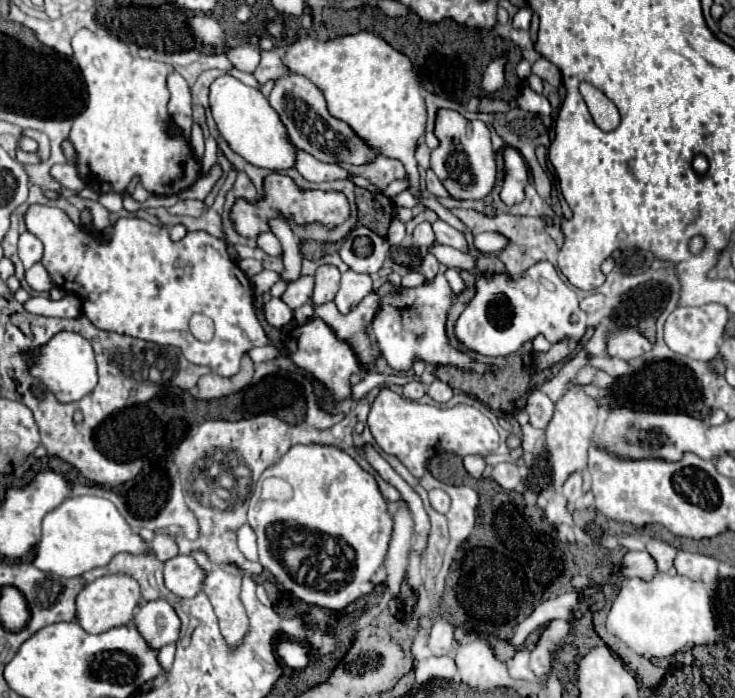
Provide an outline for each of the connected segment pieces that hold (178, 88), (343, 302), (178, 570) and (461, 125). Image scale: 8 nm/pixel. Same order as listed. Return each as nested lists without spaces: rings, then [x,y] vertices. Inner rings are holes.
[[[172,72],[168,76],[168,90],[170,90],[170,102],[168,102],[168,112],[172,114],[174,122],[178,128],[190,136],[190,126],[192,126],[192,92],[186,84],[186,80],[178,74]]]
[[[346,270],[342,274],[342,280],[340,280],[340,290],[334,298],[334,304],[336,308],[342,312],[342,314],[348,314],[354,306],[360,304],[360,300],[372,290],[372,280],[368,274],[358,274],[354,270]]]
[[[174,556],[164,564],[164,584],[180,598],[192,598],[202,590],[204,572],[192,556]]]
[[[440,108],[436,112],[434,134],[440,144],[432,150],[430,166],[448,194],[460,200],[482,200],[488,196],[496,184],[496,160],[486,124],[482,120],[472,120],[472,126],[468,126],[468,120],[460,112]]]

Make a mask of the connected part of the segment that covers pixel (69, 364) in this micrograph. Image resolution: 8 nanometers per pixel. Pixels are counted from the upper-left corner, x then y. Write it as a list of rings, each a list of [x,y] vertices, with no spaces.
[[[60,332],[56,334],[46,346],[38,350],[38,358],[30,362],[32,376],[40,378],[60,402],[76,402],[82,396],[90,394],[96,386],[96,360],[94,350],[86,338],[74,332]]]

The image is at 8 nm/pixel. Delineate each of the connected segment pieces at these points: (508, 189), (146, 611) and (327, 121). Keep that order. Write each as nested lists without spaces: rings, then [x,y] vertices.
[[[512,146],[504,148],[502,158],[504,158],[506,176],[504,176],[504,184],[500,190],[500,200],[506,206],[512,206],[524,200],[524,188],[529,182],[529,172],[524,158]]]
[[[152,600],[134,610],[134,626],[144,634],[152,650],[174,644],[180,632],[180,620],[166,600]]]
[[[286,74],[282,78],[276,78],[268,100],[270,106],[276,110],[276,114],[280,114],[280,120],[284,122],[284,128],[288,130],[292,142],[300,150],[312,154],[314,158],[322,162],[348,162],[348,164],[366,164],[374,158],[374,152],[348,128],[346,122],[328,114],[324,94],[306,76]]]

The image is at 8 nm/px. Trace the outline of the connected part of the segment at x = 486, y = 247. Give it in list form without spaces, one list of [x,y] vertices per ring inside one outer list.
[[[482,232],[474,238],[474,246],[484,252],[496,252],[502,250],[508,244],[508,238],[500,232]]]

